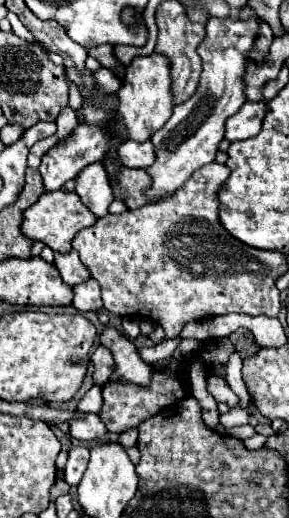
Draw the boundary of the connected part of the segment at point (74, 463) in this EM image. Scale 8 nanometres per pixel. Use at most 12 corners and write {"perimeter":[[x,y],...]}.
{"perimeter":[[89,447],[69,449],[65,481],[77,485],[81,481]]}

